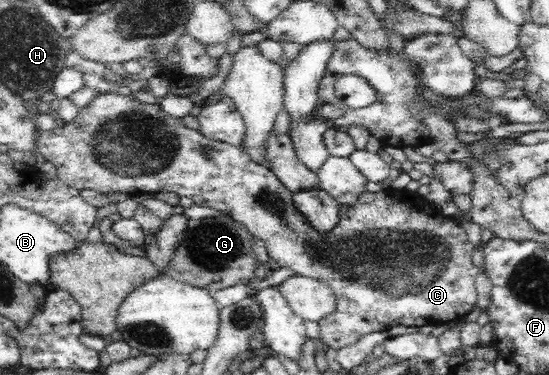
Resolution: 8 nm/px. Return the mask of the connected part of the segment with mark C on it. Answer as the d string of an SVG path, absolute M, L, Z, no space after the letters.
M116 91L99 94L88 107L79 111L78 115L70 123L65 123L60 129L51 133L40 132L37 137L36 151L53 163L57 167L57 177L69 187L74 187L78 191L85 189L96 190L108 196L113 193L120 194L121 197L133 197L136 195L152 194L158 196L160 193L172 192L181 197L189 197L194 200L198 206L208 207L226 215L230 215L234 221L238 221L255 237L264 241L269 257L272 257L279 267L288 267L292 269L296 276L306 276L327 283L337 297L336 311L330 313L319 321L321 327L321 337L324 343L332 349L342 349L354 345L356 341L366 335L375 332L388 330L396 325L405 325L406 327L420 327L426 324L446 324L450 321L464 319L472 307L476 305L476 275L482 271L472 262L472 252L475 246L470 243L466 231L460 226L460 221L453 216L445 216L440 209L436 208L427 198L421 197L417 192L412 193L406 189L398 192L383 190L378 193L369 193L364 191L360 195L358 202L354 206L342 206L339 209L338 223L332 231L316 231L310 227L303 218L303 215L296 210L294 206L293 193L276 177L276 174L270 168L257 164L251 160L251 157L241 148L241 146L232 146L222 141L215 141L205 137L199 130L189 129L184 125L180 118L174 118L167 115L158 104L146 105L140 103L133 96L120 95Z

